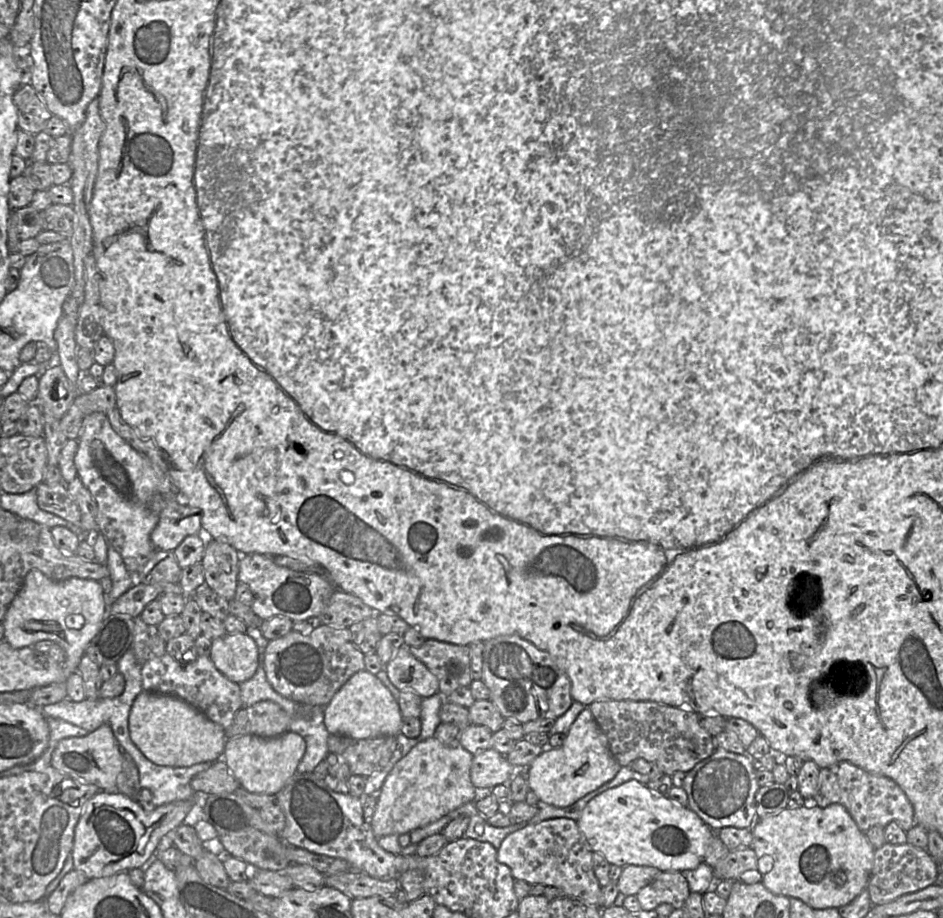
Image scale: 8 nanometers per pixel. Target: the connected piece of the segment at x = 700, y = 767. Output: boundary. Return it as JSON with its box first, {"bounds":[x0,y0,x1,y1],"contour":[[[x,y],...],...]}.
{"bounds":[681,747,760,831],"contour":[[[717,747],[708,758],[697,763],[685,774],[681,787],[687,794],[688,807],[714,831],[728,826],[751,829],[757,820],[755,794],[760,786],[756,780],[755,769],[747,755],[749,754],[746,752],[737,754]]]}

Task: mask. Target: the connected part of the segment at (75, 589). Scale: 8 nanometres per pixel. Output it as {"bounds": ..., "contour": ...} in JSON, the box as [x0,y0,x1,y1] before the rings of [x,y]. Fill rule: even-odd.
{"bounds":[2,569,107,676],"contour":[[[38,569],[26,575],[2,621],[5,641],[13,648],[33,646],[41,640],[58,643],[66,652],[66,676],[77,671],[86,648],[98,633],[107,613],[103,589],[97,580],[77,577],[52,580]]]}

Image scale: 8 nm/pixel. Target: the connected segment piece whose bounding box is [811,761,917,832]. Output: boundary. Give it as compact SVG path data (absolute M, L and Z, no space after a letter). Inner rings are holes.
M846 761L820 769L818 790L811 803L819 807L841 804L862 832L872 826L884 828L890 822L896 822L906 832L917 825L913 805L895 781L869 773Z

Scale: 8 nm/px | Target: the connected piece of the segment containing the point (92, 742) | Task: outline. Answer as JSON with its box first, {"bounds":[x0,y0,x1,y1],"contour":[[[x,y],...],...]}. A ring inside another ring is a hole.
{"bounds":[50,724,124,792],"contour":[[[108,724],[83,737],[62,739],[52,753],[50,765],[73,778],[96,785],[104,792],[117,791],[117,777],[122,770],[124,751]]]}

